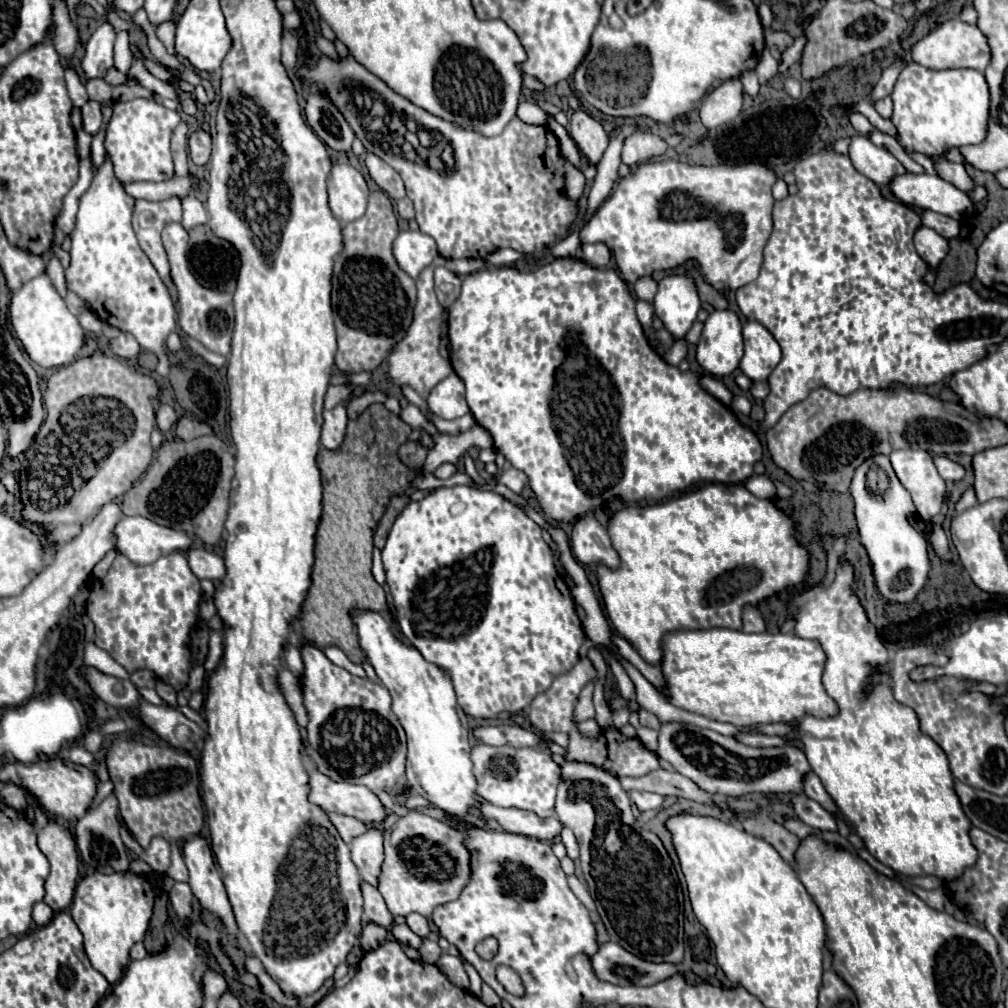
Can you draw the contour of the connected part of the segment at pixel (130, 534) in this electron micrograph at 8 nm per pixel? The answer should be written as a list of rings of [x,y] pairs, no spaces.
[[[124,516],[114,526],[116,544],[114,550],[126,556],[136,566],[148,566],[162,554],[174,550],[188,550],[192,540],[186,532],[158,526],[156,522],[142,516]]]

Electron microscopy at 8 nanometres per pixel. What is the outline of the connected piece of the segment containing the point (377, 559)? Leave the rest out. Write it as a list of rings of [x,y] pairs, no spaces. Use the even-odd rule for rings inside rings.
[[[376,547],[373,550],[372,574],[374,576],[374,579],[380,585],[384,585],[386,583],[385,571],[384,571],[382,558],[381,558],[381,551]]]

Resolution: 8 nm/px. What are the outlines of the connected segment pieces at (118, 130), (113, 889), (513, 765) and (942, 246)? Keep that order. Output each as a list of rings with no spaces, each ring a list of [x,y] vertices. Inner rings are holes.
[[[134,98],[128,102],[114,102],[112,118],[106,128],[106,154],[114,166],[116,178],[122,182],[136,180],[168,180],[174,174],[174,160],[170,152],[170,136],[178,126],[178,112],[168,110],[152,98]]]
[[[116,872],[110,876],[92,874],[78,884],[74,900],[70,904],[70,914],[84,936],[84,950],[90,964],[110,984],[116,984],[122,978],[130,962],[130,948],[144,938],[152,916],[152,904],[158,892],[160,880],[132,872]]]
[[[476,744],[472,748],[474,772],[478,778],[476,794],[494,806],[512,806],[520,810],[536,812],[540,818],[554,816],[554,796],[560,782],[560,768],[552,760],[548,750],[536,748],[512,748],[500,746],[492,748],[486,744]]]
[[[918,228],[916,236],[914,236],[914,244],[916,250],[920,254],[920,258],[928,264],[930,270],[938,272],[940,262],[946,258],[946,254],[950,252],[950,244],[946,238],[942,238],[940,234],[936,234],[932,228]]]

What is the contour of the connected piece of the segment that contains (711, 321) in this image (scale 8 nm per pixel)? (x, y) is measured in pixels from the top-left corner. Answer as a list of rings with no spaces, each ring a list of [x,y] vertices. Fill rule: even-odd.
[[[716,310],[708,316],[708,320],[704,322],[704,330],[702,330],[702,338],[696,346],[696,360],[698,364],[710,372],[712,376],[724,378],[730,376],[742,360],[742,324],[738,320],[738,316],[732,310]]]

